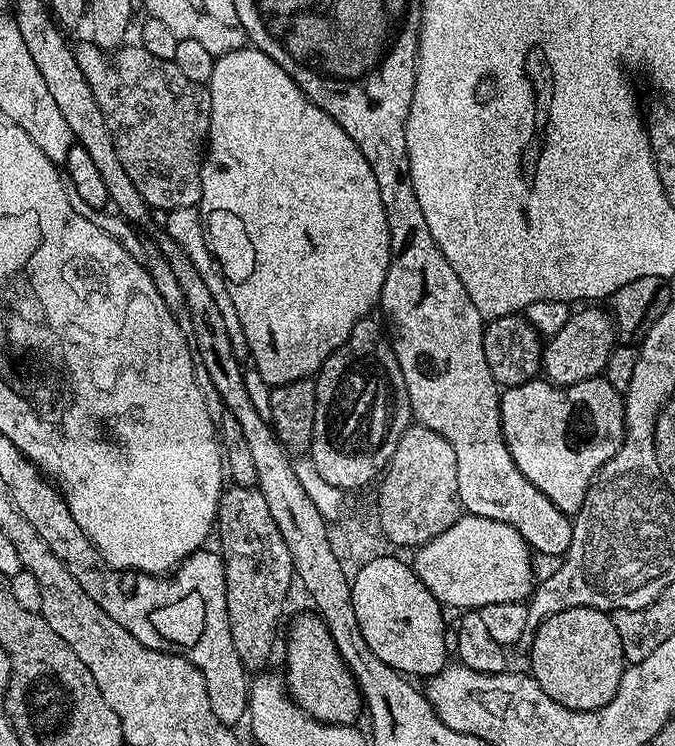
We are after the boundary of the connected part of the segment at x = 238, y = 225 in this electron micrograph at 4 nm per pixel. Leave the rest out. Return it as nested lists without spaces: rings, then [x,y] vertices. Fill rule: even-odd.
[[[245,46],[228,52],[225,56],[216,57],[214,74],[210,74],[210,82],[206,85],[210,94],[210,130],[208,143],[202,166],[202,198],[198,205],[200,217],[204,220],[204,234],[208,238],[208,249],[220,266],[220,273],[228,283],[230,302],[234,302],[234,310],[238,310],[238,322],[242,322],[242,330],[246,334],[250,364],[268,383],[268,386],[285,384],[311,377],[319,373],[321,366],[346,342],[350,330],[359,320],[369,315],[371,308],[380,303],[382,286],[386,282],[386,270],[390,266],[392,251],[390,250],[390,230],[386,222],[386,210],[382,206],[382,194],[378,194],[378,182],[374,178],[374,170],[370,170],[370,162],[358,150],[354,138],[326,114],[314,102],[306,98],[306,94],[262,50]]]

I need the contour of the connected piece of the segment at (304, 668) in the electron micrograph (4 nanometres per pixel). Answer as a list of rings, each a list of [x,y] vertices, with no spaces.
[[[318,616],[298,617],[286,646],[285,687],[293,701],[320,723],[350,726],[363,713],[363,697],[352,672],[344,664],[328,627]]]

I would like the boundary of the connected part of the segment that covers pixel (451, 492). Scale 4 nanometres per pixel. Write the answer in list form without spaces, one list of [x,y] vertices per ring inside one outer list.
[[[413,422],[408,425],[379,484],[380,498],[376,502],[376,512],[380,515],[379,531],[389,545],[397,544],[400,548],[415,550],[444,530],[449,530],[462,515],[458,494],[458,458],[454,458],[454,446],[450,446],[442,434],[434,434],[434,430],[421,424]]]

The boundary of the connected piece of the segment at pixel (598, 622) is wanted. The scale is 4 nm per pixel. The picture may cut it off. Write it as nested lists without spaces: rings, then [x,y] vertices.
[[[571,608],[570,610],[562,610],[558,614],[554,614],[550,618],[546,618],[541,622],[541,624],[535,625],[531,636],[532,668],[530,667],[530,674],[538,682],[538,686],[542,686],[542,690],[546,690],[546,694],[550,694],[550,698],[554,698],[554,702],[558,702],[563,708],[589,712],[590,710],[598,710],[602,706],[606,706],[606,702],[610,702],[610,698],[614,698],[618,694],[618,686],[624,677],[626,661],[622,654],[622,641],[618,639],[618,630],[614,630],[614,622],[612,621],[609,613],[600,612],[597,608]]]

